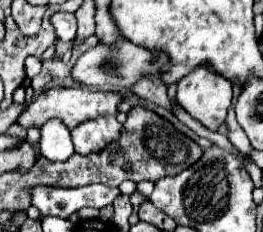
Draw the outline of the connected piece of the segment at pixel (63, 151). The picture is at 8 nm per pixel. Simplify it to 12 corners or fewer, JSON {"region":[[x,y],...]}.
{"region":[[57,118],[41,126],[41,154],[67,160],[71,134]]}

